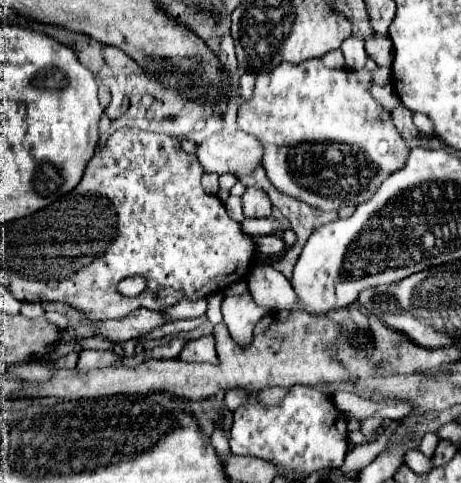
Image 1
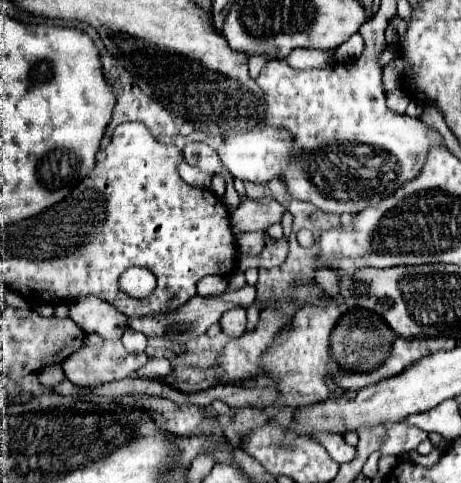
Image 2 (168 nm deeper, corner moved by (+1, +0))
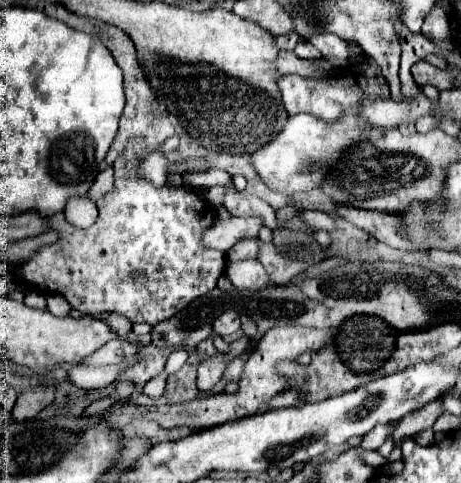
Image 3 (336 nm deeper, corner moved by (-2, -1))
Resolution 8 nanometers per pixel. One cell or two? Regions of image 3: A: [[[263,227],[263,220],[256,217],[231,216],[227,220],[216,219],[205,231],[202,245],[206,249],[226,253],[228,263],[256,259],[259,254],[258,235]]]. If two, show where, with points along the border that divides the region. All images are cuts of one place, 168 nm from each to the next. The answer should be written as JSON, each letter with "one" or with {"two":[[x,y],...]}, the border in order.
{"A":{"two":[[257,239],[255,237],[245,237],[237,241],[225,252]]}}

